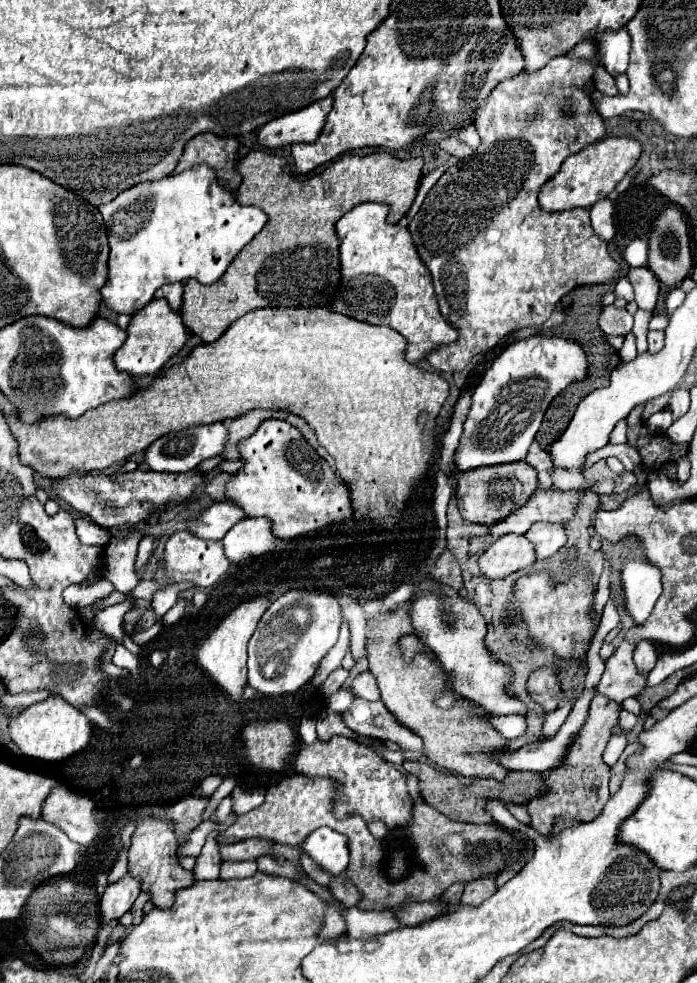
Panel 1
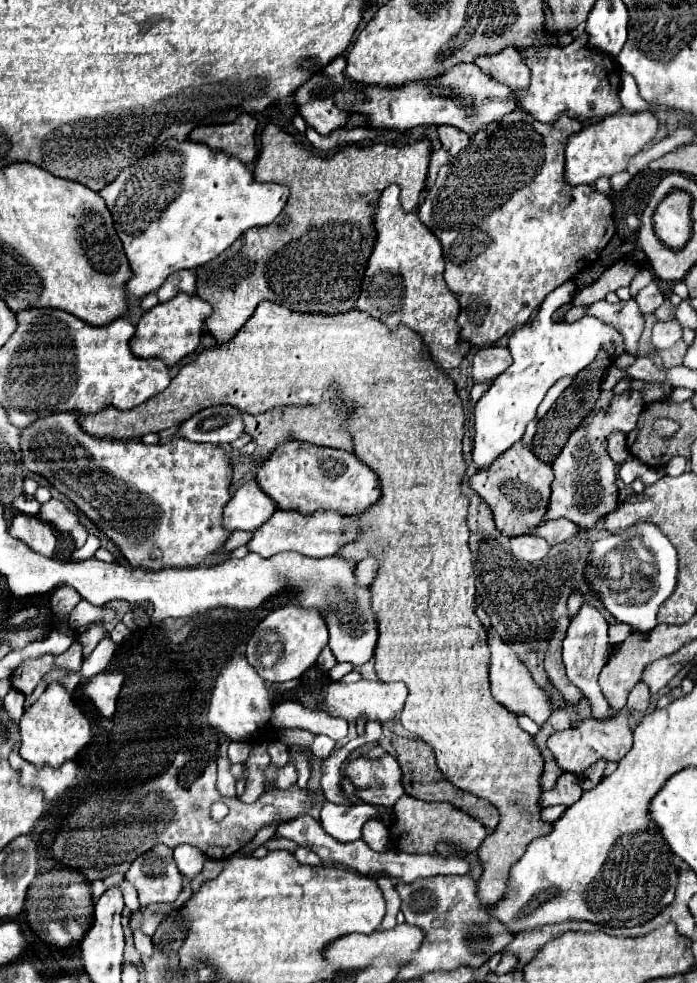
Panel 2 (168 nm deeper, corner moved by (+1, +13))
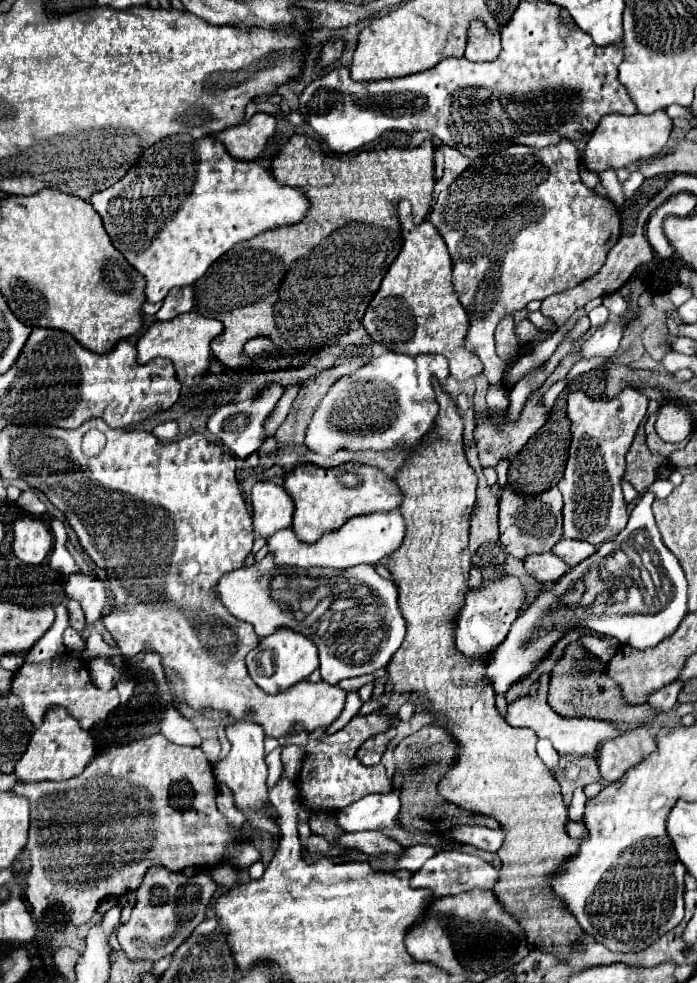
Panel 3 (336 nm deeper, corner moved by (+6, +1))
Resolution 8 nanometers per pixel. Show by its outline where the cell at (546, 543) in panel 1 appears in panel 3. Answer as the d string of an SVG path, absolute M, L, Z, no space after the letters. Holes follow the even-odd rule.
M560 539L552 549L550 549L554 555L558 555L566 565L574 567L578 565L582 559L590 557L596 547L590 545L590 543L582 543L582 541L570 541L570 539Z

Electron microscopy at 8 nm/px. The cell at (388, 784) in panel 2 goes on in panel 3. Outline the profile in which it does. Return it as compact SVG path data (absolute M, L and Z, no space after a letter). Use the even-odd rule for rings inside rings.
M386 713L376 715L358 715L354 717L344 729L332 733L324 743L318 743L316 739L310 739L310 735L306 731L294 731L294 735L290 735L288 743L296 743L296 745L306 745L306 755L304 755L304 765L302 771L298 775L298 789L300 789L300 801L308 811L340 811L356 801L360 801L366 795L372 793L390 793L392 789L392 781L386 775L384 765L360 765L360 761L356 759L356 751L358 747L372 735L384 733L388 729L390 717ZM326 747L334 747L326 753Z

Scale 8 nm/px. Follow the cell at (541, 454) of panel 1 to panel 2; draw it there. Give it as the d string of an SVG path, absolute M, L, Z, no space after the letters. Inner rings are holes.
M570 376L563 377L549 389L537 409L536 417L538 420L541 420L547 414L561 393L563 393L568 387L572 385L573 380L574 378Z

